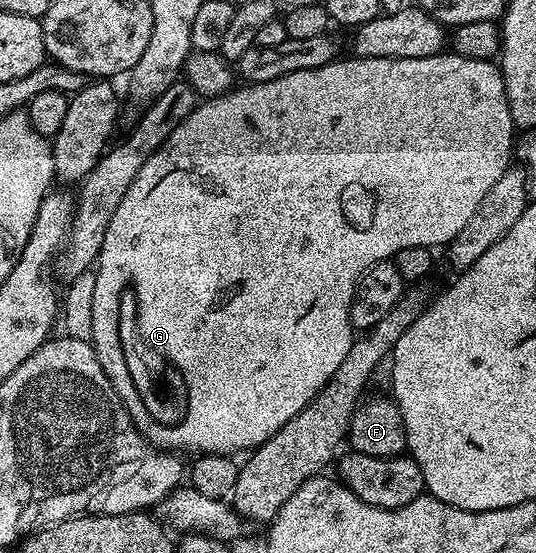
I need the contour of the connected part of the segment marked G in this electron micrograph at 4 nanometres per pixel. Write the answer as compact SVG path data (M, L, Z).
M444 51L444 52L442 52L442 53L438 53L438 54L437 54L437 55L436 55L436 57L422 57L422 58L421 58L421 59L369 59L369 58L368 58L368 57L356 57L356 56L354 56L354 55L351 55L351 56L348 56L348 58L349 58L349 59L348 59L348 61L343 61L343 60L344 60L344 59L336 59L336 60L333 60L333 61L330 61L330 62L329 62L329 64L328 64L328 65L322 65L322 66L321 66L321 67L317 67L317 68L316 68L316 69L306 69L306 70L305 70L305 71L293 71L293 72L292 72L292 73L290 73L290 74L289 74L289 75L281 75L281 79L269 79L269 80L268 80L268 81L266 81L266 82L265 82L265 83L247 83L247 84L244 84L244 85L243 85L243 86L242 86L242 87L243 87L243 88L244 88L244 89L239 89L239 88L240 88L240 87L237 87L237 88L234 88L234 89L233 89L233 90L232 90L232 91L231 91L231 92L230 92L230 93L223 93L223 94L221 94L221 95L220 95L220 96L219 96L219 97L209 97L209 98L206 98L206 99L203 99L203 100L200 100L200 101L199 101L199 102L198 102L198 104L196 104L196 107L195 107L195 110L194 110L194 111L193 111L193 112L192 112L192 113L191 113L191 114L189 114L189 116L187 116L187 118L186 118L186 119L184 119L184 120L183 120L183 122L181 122L181 124L179 124L179 126L178 126L178 127L177 127L177 131L173 131L173 135L169 135L169 139L165 139L165 143L164 143L164 144L163 144L163 145L162 145L162 146L161 146L161 148L160 148L160 149L158 149L158 150L157 150L157 152L155 152L155 154L153 154L153 155L152 155L152 156L151 156L151 158L150 158L150 159L149 159L149 163L145 163L145 167L141 167L141 171L140 171L140 172L139 172L139 174L138 174L138 175L137 175L137 179L133 179L133 183L132 183L132 184L131 184L131 186L129 186L129 187L128 187L128 189L127 189L127 190L126 190L126 191L125 191L125 199L121 199L121 203L120 203L120 205L118 205L118 206L117 206L117 211L113 211L113 219L109 219L109 227L108 227L108 228L107 228L107 230L106 230L106 231L105 231L105 243L101 243L101 251L100 251L100 252L99 252L99 260L98 260L98 262L97 262L97 268L96 268L96 269L95 269L95 270L94 270L94 272L95 272L95 275L96 275L96 287L95 287L95 288L94 288L94 290L93 290L93 331L92 331L92 337L91 337L91 339L90 339L90 342L91 342L91 344L92 344L92 345L94 345L94 347L95 347L95 354L96 354L96 355L97 355L97 359L98 359L98 360L99 360L99 362L100 362L100 363L101 363L101 367L102 367L102 368L103 368L103 370L104 370L104 371L105 371L105 375L106 375L106 376L107 376L107 378L108 378L108 379L109 379L109 380L110 380L110 381L111 381L111 382L112 382L112 383L113 383L113 387L114 387L114 388L115 388L115 390L116 390L116 391L117 391L117 395L118 395L118 396L119 396L119 397L120 397L120 398L121 398L121 400L123 400L123 402L124 402L124 403L125 403L125 407L126 407L126 408L127 408L127 410L128 410L128 411L129 411L129 415L130 415L130 416L131 416L131 418L132 418L132 419L133 419L133 423L134 423L134 424L135 424L135 425L136 425L136 426L137 426L137 428L139 428L139 432L140 432L140 433L142 433L142 434L143 434L143 436L144 436L144 437L146 437L146 438L147 438L147 440L148 440L148 441L150 441L150 442L151 442L151 444L153 444L153 445L158 445L158 446L159 446L159 448L161 448L161 449L166 449L166 450L168 450L168 451L184 451L184 450L183 450L183 449L188 449L188 451L189 451L189 452L191 452L191 455L202 455L202 454L205 454L205 453L226 453L226 454L228 454L228 455L240 455L240 454L239 454L239 453L243 453L243 452L244 452L244 453L243 453L243 454L246 454L246 453L247 453L247 452L248 452L248 451L252 451L252 450L254 450L254 449L256 449L256 448L258 448L258 446L259 446L259 445L261 445L261 444L263 444L263 443L265 443L265 442L266 442L266 441L267 441L267 440L268 440L268 439L269 439L269 438L270 438L270 437L271 437L271 436L273 436L273 435L275 435L275 434L277 434L277 431L279 431L279 430L281 430L281 429L282 429L282 428L283 428L283 427L285 427L285 425L286 425L286 424L287 424L287 423L289 423L289 421L290 421L290 420L291 420L291 419L293 419L293 417L294 417L294 416L295 416L295 415L297 415L297 414L298 414L298 413L299 413L299 412L301 412L301 411L302 411L302 410L303 410L303 409L304 409L304 408L305 408L305 407L306 407L306 406L307 406L307 404L308 404L308 403L309 403L309 402L311 402L311 401L312 401L312 400L314 400L314 398L315 398L315 396L317 396L317 394L318 394L318 393L319 393L319 392L320 392L320 391L322 391L322 389L323 389L323 388L324 388L324 387L325 387L325 385L326 385L326 384L327 384L327 383L329 383L329 381L330 381L330 380L331 380L331 379L332 379L332 377L333 377L333 373L334 373L334 372L335 372L335 371L337 371L337 367L339 367L339 366L340 366L340 364L341 364L341 363L342 363L342 362L344 362L344 358L345 358L345 355L348 355L348 354L349 354L349 349L350 349L350 347L351 347L351 344L352 344L352 342L353 342L353 330L352 330L352 327L351 327L351 300L352 300L352 299L353 299L353 295L354 295L354 294L355 294L355 288L357 288L357 287L358 287L358 286L359 286L359 279L360 279L360 277L362 277L362 276L363 276L363 274L364 274L364 273L366 273L366 272L367 272L367 270L368 270L368 269L372 269L372 268L373 268L373 267L374 267L374 265L376 265L376 264L377 264L377 263L381 263L381 262L382 262L382 261L390 261L390 260L392 260L392 259L393 259L393 258L395 258L395 256L396 256L396 255L397 255L397 251L401 251L401 250L402 250L402 249L404 249L404 248L405 248L405 247L425 247L425 248L426 248L426 249L431 249L431 248L432 248L432 247L436 247L436 246L435 246L435 245L440 245L440 247L446 247L446 246L448 246L448 245L450 245L450 243L451 243L451 241L452 241L452 240L453 240L453 238L454 238L454 237L456 237L456 236L457 236L457 235L458 235L458 234L459 234L459 232L460 232L460 231L461 231L461 227L465 227L465 223L469 223L469 219L473 219L473 215L474 215L474 214L475 214L475 212L476 212L476 211L477 211L477 207L481 207L481 199L485 199L485 195L486 195L486 193L488 193L488 191L490 191L490 190L491 190L491 189L492 189L492 188L493 188L493 183L497 183L497 179L501 179L501 175L505 175L505 171L506 171L506 170L507 170L507 169L508 169L508 167L509 167L509 166L510 166L510 165L511 165L511 164L512 164L512 161L511 161L511 133L512 133L512 134L514 134L514 133L515 133L515 132L516 132L516 127L515 127L515 125L514 125L514 123L513 123L513 122L512 122L512 121L511 121L511 116L510 116L510 115L509 115L509 103L508 103L508 102L507 102L507 96L506 96L506 95L505 95L505 83L504 83L504 82L503 82L503 74L502 74L502 72L501 72L501 70L500 70L500 68L499 68L499 66L498 66L498 64L496 64L496 62L495 62L495 61L494 61L494 60L490 60L490 61L478 61L478 60L477 60L477 59L471 59L471 58L465 58L465 57L459 57L459 56L458 56L458 54L456 54L456 53L454 53L454 52L452 52L452 51Z

